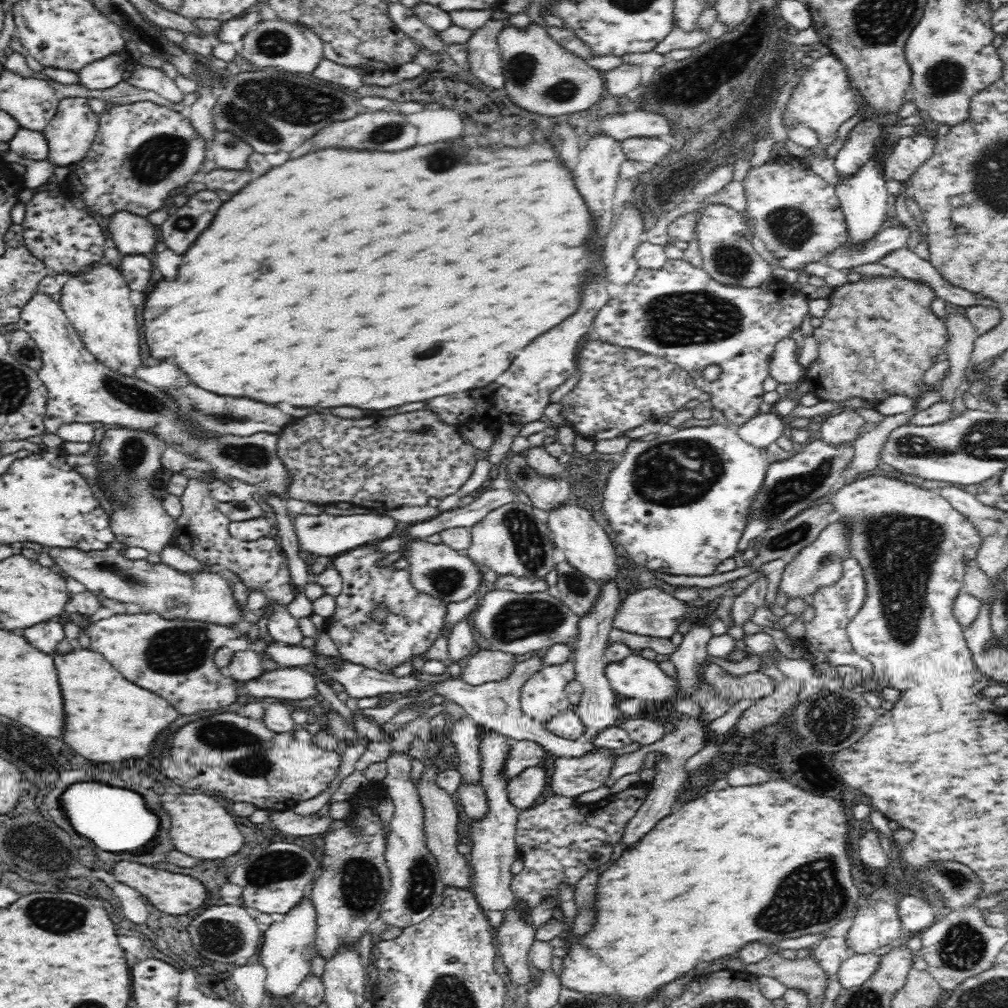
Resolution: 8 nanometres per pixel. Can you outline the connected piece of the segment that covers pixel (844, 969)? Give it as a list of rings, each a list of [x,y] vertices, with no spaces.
[[[851,953],[840,963],[836,977],[842,990],[864,984],[878,968],[878,956],[874,953]]]

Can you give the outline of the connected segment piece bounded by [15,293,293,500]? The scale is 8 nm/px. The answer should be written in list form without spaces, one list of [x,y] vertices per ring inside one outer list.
[[[36,294],[22,307],[15,326],[30,335],[42,351],[42,366],[36,371],[48,390],[45,434],[57,434],[60,426],[73,422],[102,422],[108,427],[116,425],[154,433],[167,447],[171,446],[192,459],[209,464],[210,469],[204,473],[213,476],[217,484],[240,480],[254,486],[256,493],[265,500],[272,495],[281,500],[289,498],[287,492],[293,478],[278,456],[277,434],[259,432],[250,436],[213,436],[211,432],[201,430],[197,424],[191,424],[179,414],[178,403],[160,388],[150,386],[136,376],[126,376],[104,366],[85,347],[56,297]]]

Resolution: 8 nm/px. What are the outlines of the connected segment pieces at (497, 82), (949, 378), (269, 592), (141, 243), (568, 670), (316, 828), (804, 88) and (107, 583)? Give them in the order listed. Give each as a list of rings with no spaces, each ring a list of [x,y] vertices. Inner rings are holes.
[[[514,13],[508,14],[504,19],[492,18],[482,28],[472,31],[471,36],[465,42],[467,50],[466,66],[472,74],[479,78],[480,83],[492,86],[492,88],[503,88],[505,76],[503,75],[503,59],[497,43],[497,36],[506,26],[528,26],[530,23],[532,23],[530,16],[525,13]]]
[[[950,309],[943,317],[947,331],[947,342],[941,351],[946,353],[948,370],[939,382],[946,403],[955,402],[956,388],[964,380],[964,370],[969,366],[970,357],[977,340],[976,327],[963,309]]]
[[[202,478],[189,479],[181,499],[181,514],[176,523],[173,544],[186,554],[198,560],[203,566],[220,564],[232,571],[250,591],[262,591],[268,604],[287,606],[295,598],[294,585],[291,582],[287,556],[279,542],[274,538],[262,538],[254,542],[242,542],[234,539],[229,531],[230,519],[224,516],[214,505],[210,494],[214,484],[204,482]]]
[[[116,210],[114,214],[106,217],[109,220],[106,228],[121,253],[145,255],[154,249],[155,225],[146,217],[127,210]]]
[[[573,662],[540,669],[522,685],[520,691],[522,711],[545,725],[553,716],[572,709],[565,688],[566,684],[574,679]]]
[[[272,811],[269,819],[272,824],[276,824],[278,832],[283,832],[289,836],[313,836],[314,834],[324,835],[326,830],[330,830],[333,819],[328,816],[297,816],[291,811]]]
[[[822,55],[810,68],[801,70],[801,82],[791,93],[791,98],[783,114],[785,124],[803,122],[818,134],[821,144],[830,145],[838,134],[838,128],[853,116],[859,104],[846,76],[846,69],[834,55]]]
[[[49,547],[48,552],[61,570],[82,582],[95,595],[134,602],[142,610],[152,610],[168,620],[200,620],[232,626],[242,616],[232,595],[232,585],[220,573],[203,569],[196,574],[181,574],[161,562],[152,566],[146,559],[132,561],[110,547],[104,550]]]

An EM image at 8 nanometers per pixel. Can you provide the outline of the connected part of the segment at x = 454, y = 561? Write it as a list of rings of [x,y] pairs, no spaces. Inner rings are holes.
[[[407,539],[401,549],[402,556],[408,561],[407,571],[415,589],[430,596],[460,602],[470,598],[482,582],[480,567],[465,552],[458,552],[446,544],[430,544],[424,540]]]

